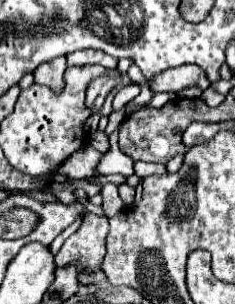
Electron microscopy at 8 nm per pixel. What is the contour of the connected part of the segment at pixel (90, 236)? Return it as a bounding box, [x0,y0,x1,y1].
[55,213,109,287]

